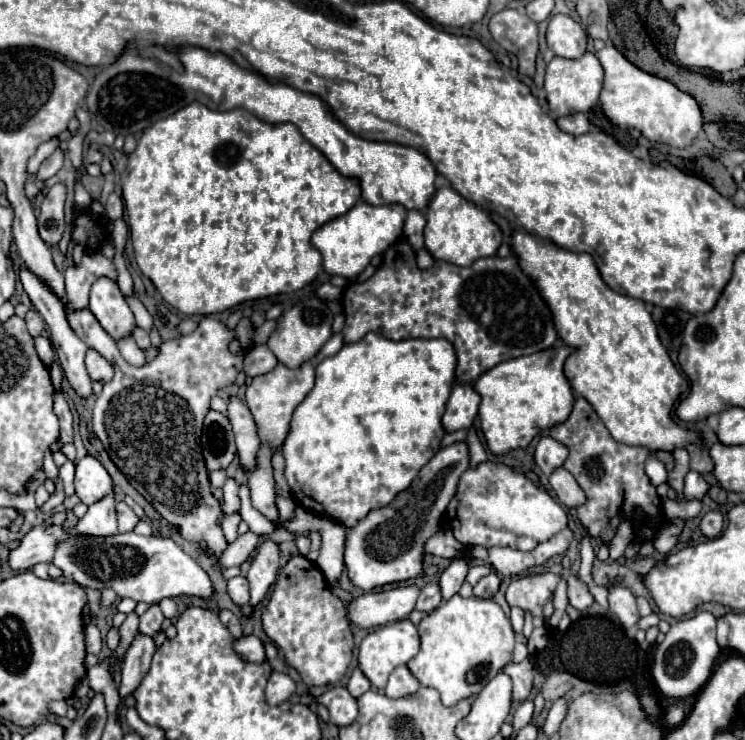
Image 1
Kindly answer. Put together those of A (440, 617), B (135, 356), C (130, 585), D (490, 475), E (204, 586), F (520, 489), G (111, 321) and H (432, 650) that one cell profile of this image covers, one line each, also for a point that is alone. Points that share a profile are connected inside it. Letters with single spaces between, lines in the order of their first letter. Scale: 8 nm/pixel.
A H
B
C E
D F
G

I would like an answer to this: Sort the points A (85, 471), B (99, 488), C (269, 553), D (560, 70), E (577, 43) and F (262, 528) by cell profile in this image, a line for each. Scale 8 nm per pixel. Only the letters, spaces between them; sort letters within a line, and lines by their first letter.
A B
C
D
E
F

